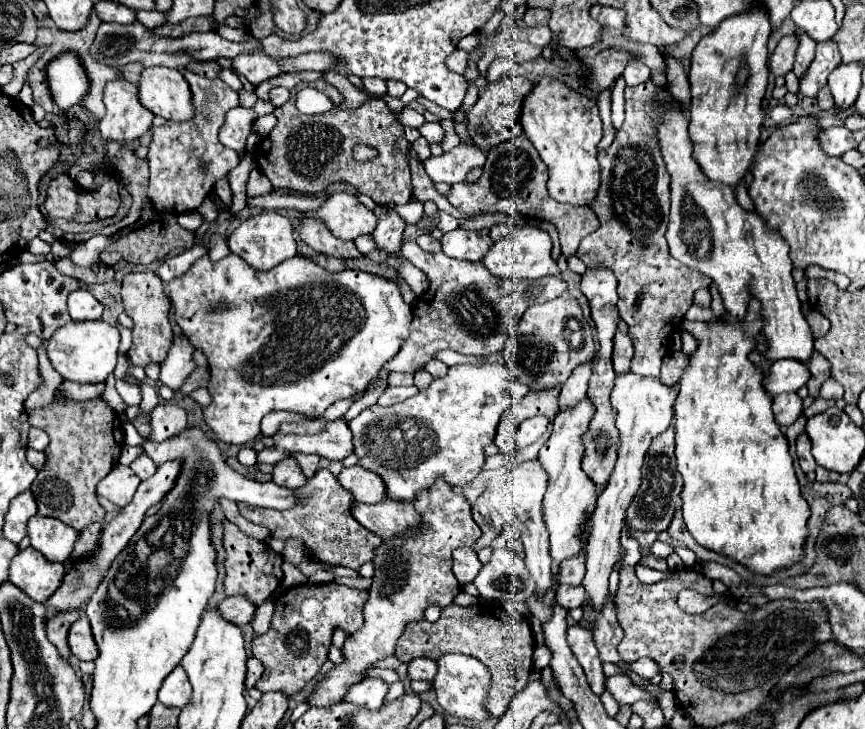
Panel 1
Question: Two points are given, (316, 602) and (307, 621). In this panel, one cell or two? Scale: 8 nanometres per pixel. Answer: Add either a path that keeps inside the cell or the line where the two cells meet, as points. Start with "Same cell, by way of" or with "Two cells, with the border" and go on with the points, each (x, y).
Same cell, by way of (310, 623)

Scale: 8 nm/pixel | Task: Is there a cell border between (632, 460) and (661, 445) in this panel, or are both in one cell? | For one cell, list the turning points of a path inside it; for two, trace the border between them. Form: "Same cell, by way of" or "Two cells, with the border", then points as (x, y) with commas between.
Two cells, with the border (625, 524), (626, 512), (633, 502), (633, 497), (636, 497), (637, 489), (640, 489), (641, 469), (649, 445), (656, 436), (665, 432), (672, 424)

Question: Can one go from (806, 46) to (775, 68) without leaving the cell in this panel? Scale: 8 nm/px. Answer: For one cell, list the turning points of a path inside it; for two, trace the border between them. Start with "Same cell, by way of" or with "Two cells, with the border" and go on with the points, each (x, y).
Two cells, with the border (792, 71), (795, 62), (795, 51), (797, 48), (797, 42), (795, 36), (793, 35)

